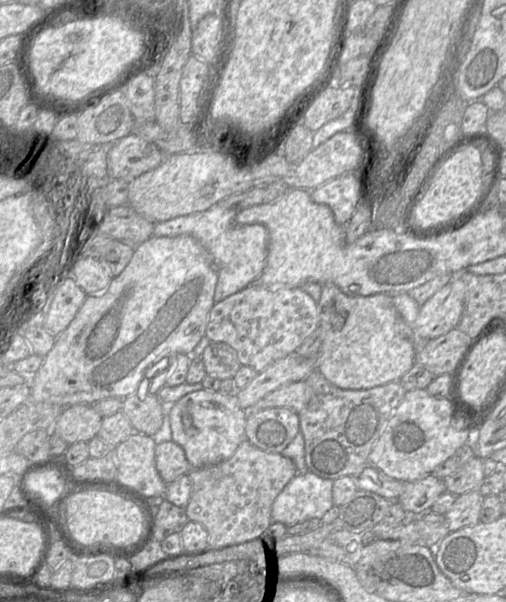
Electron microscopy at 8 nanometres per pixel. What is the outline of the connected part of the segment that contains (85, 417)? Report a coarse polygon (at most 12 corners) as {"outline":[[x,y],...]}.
{"outline":[[93,405],[63,408],[51,432],[88,443],[103,417]]}

